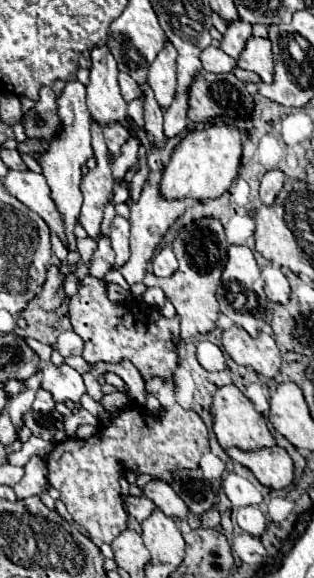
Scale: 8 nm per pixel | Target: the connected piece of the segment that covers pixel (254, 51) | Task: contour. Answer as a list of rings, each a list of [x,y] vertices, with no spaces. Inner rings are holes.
[[[250,37],[246,41],[246,47],[242,55],[236,61],[236,67],[254,71],[262,77],[262,81],[270,83],[272,73],[274,73],[274,63],[272,63],[272,51],[270,51],[270,41],[264,37]]]

